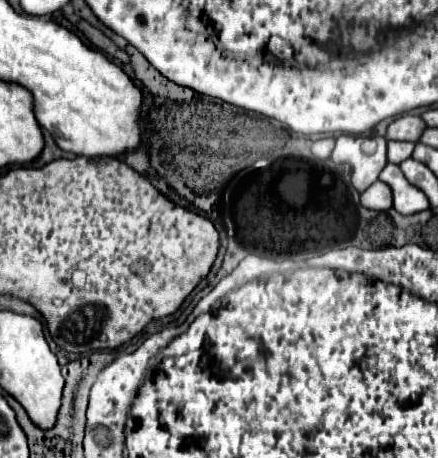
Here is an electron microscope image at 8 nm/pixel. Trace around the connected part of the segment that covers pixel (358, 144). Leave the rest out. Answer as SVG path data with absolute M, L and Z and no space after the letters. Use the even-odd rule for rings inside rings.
M340 135L330 155L334 163L352 167L352 185L358 191L368 189L386 167L386 139L364 135Z

